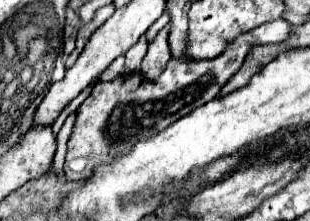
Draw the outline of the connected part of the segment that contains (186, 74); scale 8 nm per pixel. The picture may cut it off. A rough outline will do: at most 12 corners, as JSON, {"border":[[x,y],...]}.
{"border":[[278,18],[214,60],[170,58],[98,82],[78,108],[66,180],[128,152],[214,100],[252,46],[282,42]]}

